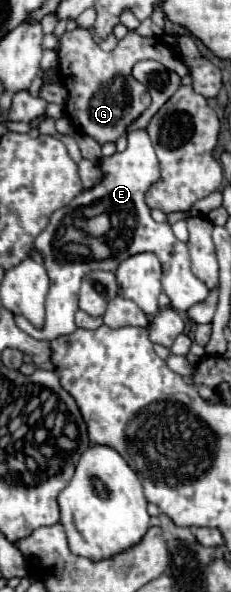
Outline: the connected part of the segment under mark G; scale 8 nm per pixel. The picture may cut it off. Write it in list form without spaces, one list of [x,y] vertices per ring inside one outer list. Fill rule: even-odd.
[[[75,28],[73,32],[65,32],[61,38],[61,50],[59,50],[59,78],[61,84],[67,88],[67,116],[75,130],[89,134],[99,144],[115,142],[121,134],[125,134],[125,128],[143,112],[147,110],[151,96],[143,84],[133,80],[131,68],[139,60],[157,60],[165,66],[171,66],[171,70],[179,72],[181,76],[187,74],[183,62],[177,54],[173,54],[165,44],[161,44],[159,38],[145,38],[137,32],[129,32],[123,40],[119,40],[117,48],[111,52],[103,52],[89,30]]]

